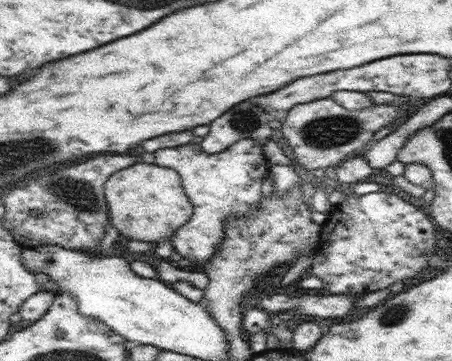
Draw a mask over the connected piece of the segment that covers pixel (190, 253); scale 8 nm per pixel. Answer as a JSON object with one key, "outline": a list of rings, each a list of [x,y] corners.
{"outline":[[[239,139],[220,153],[204,151],[199,143],[158,149],[156,165],[176,169],[182,177],[186,196],[194,205],[194,215],[172,237],[173,249],[191,263],[206,263],[215,256],[225,238],[225,219],[253,213],[263,200],[261,185],[269,177],[271,164],[262,150],[264,141]]]}

